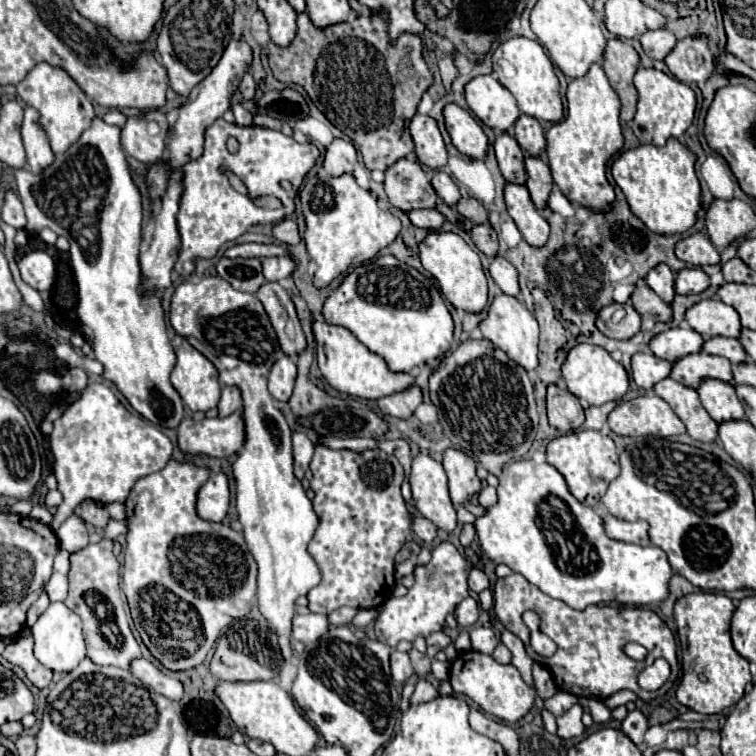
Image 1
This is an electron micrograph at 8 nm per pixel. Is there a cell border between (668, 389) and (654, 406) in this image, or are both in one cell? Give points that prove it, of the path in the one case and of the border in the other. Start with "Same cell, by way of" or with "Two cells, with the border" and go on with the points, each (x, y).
Two cells, with the border (651, 392), (655, 393), (659, 398), (663, 398), (671, 406), (671, 410), (679, 416), (681, 422), (685, 425), (686, 433)

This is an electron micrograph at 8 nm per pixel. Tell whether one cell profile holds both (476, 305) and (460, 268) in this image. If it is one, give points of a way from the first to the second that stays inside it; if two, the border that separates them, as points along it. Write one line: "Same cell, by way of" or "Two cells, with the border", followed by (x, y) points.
Same cell, by way of (469, 287)

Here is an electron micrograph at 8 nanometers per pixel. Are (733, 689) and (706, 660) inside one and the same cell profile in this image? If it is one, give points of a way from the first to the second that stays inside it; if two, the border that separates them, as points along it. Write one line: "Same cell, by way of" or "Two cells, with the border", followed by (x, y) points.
Same cell, by way of (715, 675)

